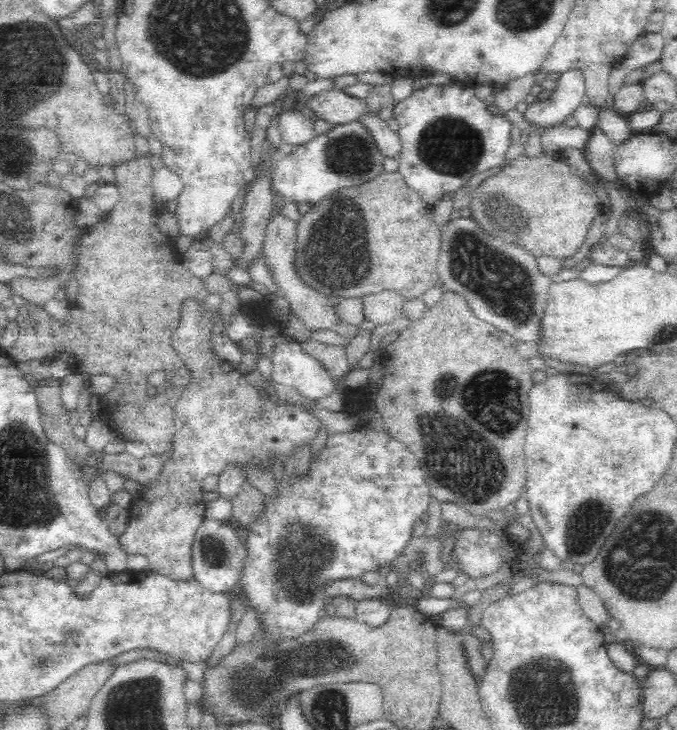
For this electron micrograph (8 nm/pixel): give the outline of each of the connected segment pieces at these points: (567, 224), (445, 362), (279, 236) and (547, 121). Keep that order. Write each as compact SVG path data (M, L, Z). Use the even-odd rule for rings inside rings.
M542 150L536 156L528 156L528 154L520 153L519 156L512 160L510 163L507 163L502 170L492 176L488 176L483 180L476 190L472 191L470 194L470 204L469 204L471 214L471 221L479 226L480 230L483 230L487 236L492 238L499 238L504 244L508 246L515 246L516 248L521 248L525 250L530 256L535 259L539 256L550 256L550 258L560 258L567 260L568 258L574 256L578 249L584 244L587 234L589 233L589 228L592 226L592 222L599 216L604 214L604 206L600 204L598 200L598 194L592 184L586 183L584 179L580 178L580 175L577 175L570 165L566 164L564 157L560 152L555 151L546 151Z
M445 291L445 292L444 292L444 293L442 293L442 294L441 294L441 296L440 296L440 298L439 298L439 299L438 299L438 300L437 300L437 301L436 301L436 302L435 302L435 303L434 303L434 304L433 304L433 305L432 305L432 306L427 306L427 307L426 307L426 308L425 308L425 309L424 309L424 312L423 312L423 314L422 314L422 316L420 316L420 318L418 318L418 320L414 320L414 322L405 322L405 323L404 323L404 322L401 322L401 325L402 325L402 327L401 327L401 331L400 331L400 334L398 334L398 338L396 338L396 340L394 340L394 342L392 342L392 344L388 344L388 347L387 347L387 350L385 350L385 352L386 352L386 360L388 360L388 362L387 362L387 364L390 364L390 362L392 362L392 366L386 366L386 368L384 368L384 367L383 367L383 368L382 368L382 369L383 369L383 370L384 370L384 376L386 376L386 384L382 384L382 388L380 388L380 394L378 394L378 396L375 396L375 398L376 398L376 402L375 402L375 404L374 404L374 410L376 410L376 412L377 412L377 414L380 414L380 416L382 416L382 418L384 418L384 428L386 428L386 430L388 430L388 432L390 432L390 434L394 434L394 436L396 436L396 438L402 438L402 442L406 442L406 444L408 444L408 446L410 446L410 450L414 450L414 454L418 454L418 458L420 458L420 462L422 462L422 472L424 472L424 474L426 474L426 484L428 484L428 488L430 488L430 492L434 492L434 494L432 494L432 495L434 495L434 496L436 496L436 499L437 499L437 500L439 500L439 502L440 502L440 503L441 503L441 502L453 502L453 503L454 503L454 504L456 504L456 506L460 506L460 508L462 508L462 510L466 510L466 512L468 512L468 514L470 514L470 516L474 516L474 518L478 518L478 520L488 520L488 522L494 522L494 523L496 523L496 520L494 520L494 518L496 518L496 516L498 516L498 514L502 514L502 512L503 512L503 511L504 511L504 510L506 510L506 508L508 508L508 506L513 506L513 505L514 505L514 504L515 504L515 502L516 502L516 501L517 501L517 500L518 500L518 499L519 499L519 498L521 498L521 497L522 497L522 496L520 496L520 492L522 492L522 490L523 490L523 486L524 486L524 483L525 483L525 478L524 478L524 473L523 473L523 466L524 466L524 462L522 462L522 456L524 456L524 454L522 454L522 442L524 442L524 438L525 438L525 436L524 436L524 434L526 434L526 429L527 429L527 428L526 428L526 418L528 418L528 390L530 390L530 388L532 388L532 386L533 386L533 385L534 385L534 380L533 380L533 379L532 379L532 374L531 374L531 373L532 373L532 372L533 372L533 371L534 371L534 370L532 370L532 369L531 369L531 368L530 368L530 364L528 364L528 360L526 360L526 358L524 358L524 356L520 356L520 354L518 354L518 352L517 352L517 350L516 350L516 346L517 346L517 344L518 344L518 341L517 341L517 339L516 339L516 338L514 338L514 336L511 336L511 335L510 335L510 334L508 334L508 332L503 332L503 330L500 330L500 329L498 329L498 328L497 328L497 327L496 327L496 326L493 326L493 325L492 325L492 324L491 324L491 323L490 323L490 322L486 322L486 320L482 320L482 318L477 318L477 317L476 317L476 316L475 316L475 314L474 314L474 312L473 312L473 309L472 309L472 308L471 308L471 307L470 307L470 303L468 303L468 300L466 300L466 298L464 298L464 297L462 297L462 296L460 296L460 295L459 295L459 294L458 294L458 293L455 293L455 292L452 292L452 291ZM464 396L468 396L468 414L452 414L452 412L450 412L450 410L456 410L456 408L458 408L458 406L460 406L460 404L462 404L462 398L464 398Z
M276 209L267 224L260 261L279 287L279 294L286 298L291 310L298 319L302 320L308 329L332 329L336 324L340 324L336 310L328 301L328 296L310 286L310 283L306 282L306 279L302 277L302 273L298 271L298 265L296 265L296 246L298 246L298 221L286 218L280 209Z
M568 69L560 73L547 99L532 99L522 108L528 122L542 128L560 126L573 117L584 95L585 76L582 69Z

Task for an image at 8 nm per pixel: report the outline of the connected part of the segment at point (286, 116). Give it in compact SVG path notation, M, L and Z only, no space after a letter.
M289 105L283 110L279 133L281 142L291 144L294 148L318 136L314 123L308 120L295 105Z

